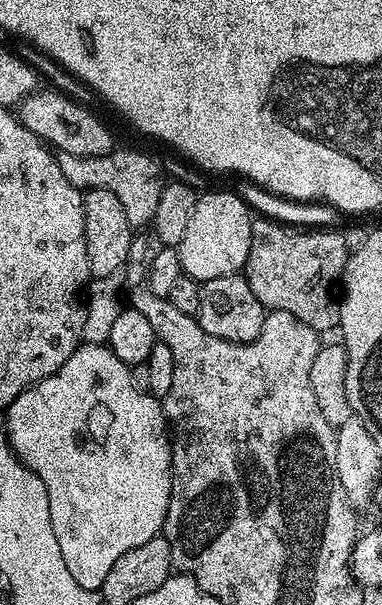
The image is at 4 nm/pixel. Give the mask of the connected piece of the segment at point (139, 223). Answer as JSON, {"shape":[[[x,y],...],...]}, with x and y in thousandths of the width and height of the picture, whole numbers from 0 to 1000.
{"shape":[[[317,245],[270,258],[194,258],[154,253],[152,273],[168,286],[168,294],[207,316],[225,317],[241,311],[259,311],[304,321],[304,327],[314,327],[314,340],[325,340],[325,354],[335,359],[343,379],[372,380],[401,365],[408,354],[408,340],[419,336],[419,321],[429,309],[429,284],[416,266],[403,266],[387,253]]]}

